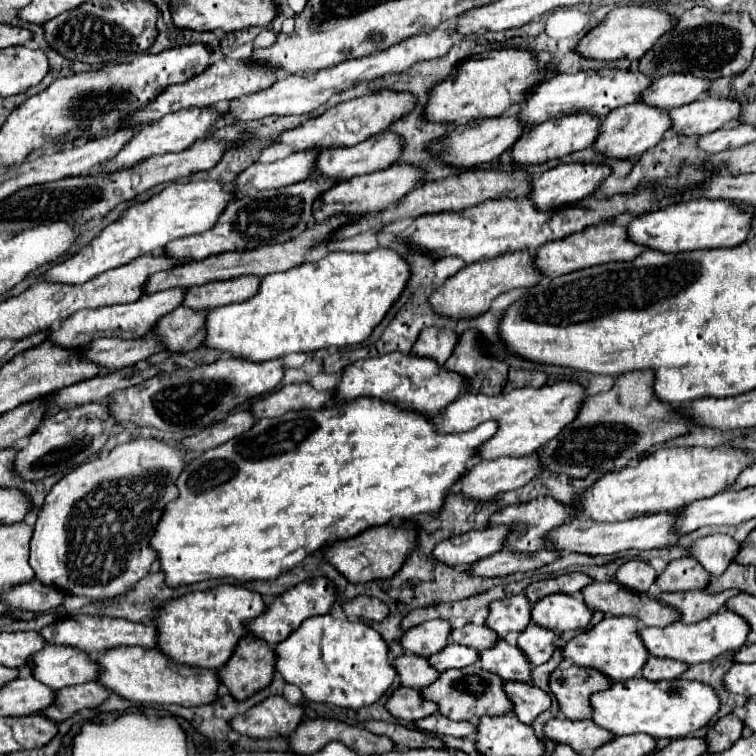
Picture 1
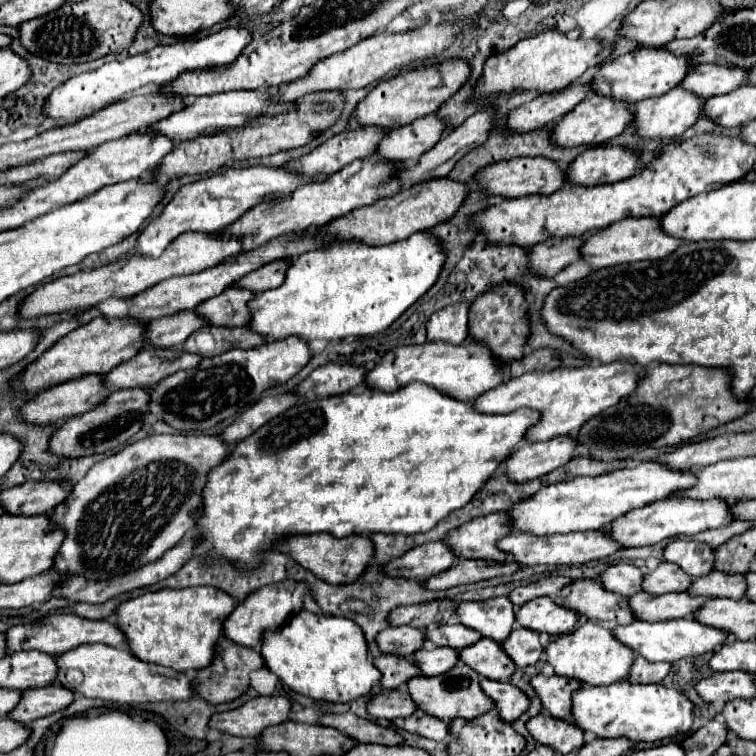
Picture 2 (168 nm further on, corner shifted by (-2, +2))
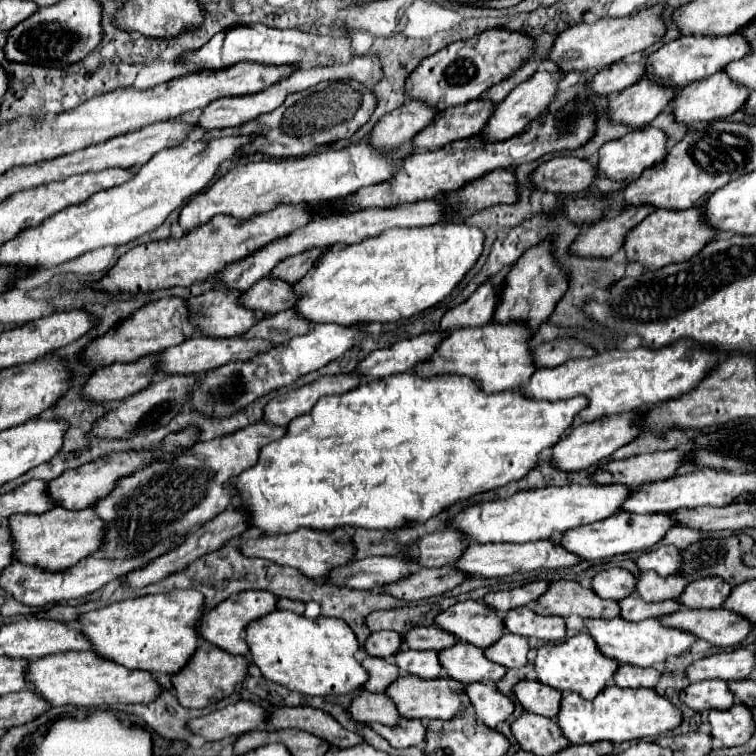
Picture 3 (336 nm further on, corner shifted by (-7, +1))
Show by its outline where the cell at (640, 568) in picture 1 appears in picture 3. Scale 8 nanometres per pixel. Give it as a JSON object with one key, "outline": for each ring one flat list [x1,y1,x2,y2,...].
{"outline":[[623,567,605,569,593,577,593,591,601,599,621,601,631,593,635,593,635,585,637,585,637,577]]}

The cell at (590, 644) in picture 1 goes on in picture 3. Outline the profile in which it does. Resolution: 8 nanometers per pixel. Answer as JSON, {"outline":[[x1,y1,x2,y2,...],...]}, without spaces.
{"outline":[[577,633,561,643,541,645,533,665,537,671,537,681,551,685,559,691,577,691,585,699,593,699,597,693,601,693,609,685,615,671,619,669,615,661,609,661,609,657,605,657,597,649,597,643,593,643,589,633]]}

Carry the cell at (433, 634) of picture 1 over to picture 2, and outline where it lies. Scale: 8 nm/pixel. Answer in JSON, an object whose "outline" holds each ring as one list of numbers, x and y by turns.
{"outline":[[388,626,384,628,384,632,376,634,376,644,382,654,410,658,418,648,424,646,424,632,410,626]]}

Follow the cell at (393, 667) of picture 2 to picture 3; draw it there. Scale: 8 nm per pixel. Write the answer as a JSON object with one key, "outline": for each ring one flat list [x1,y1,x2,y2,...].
{"outline":[[365,657,361,665,369,669,369,681,363,687,371,693,385,693,385,689,399,677,397,665,381,657]]}

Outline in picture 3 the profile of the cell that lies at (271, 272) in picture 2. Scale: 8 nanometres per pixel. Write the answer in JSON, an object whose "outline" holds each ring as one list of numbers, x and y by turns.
{"outline":[[309,249,305,251,303,255,293,255,293,257,287,257,283,259,273,271,271,271,271,277,279,277,281,281,285,279,285,283,291,283,293,281,299,281,313,265,313,261,321,255,321,249]]}

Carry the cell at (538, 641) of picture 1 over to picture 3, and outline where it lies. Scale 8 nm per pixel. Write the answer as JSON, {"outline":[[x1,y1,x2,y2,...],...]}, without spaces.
{"outline":[[505,633,495,645,485,649,487,659,503,665,503,667,523,667,527,665,527,653,529,653,529,641,527,637,517,637,511,633]]}

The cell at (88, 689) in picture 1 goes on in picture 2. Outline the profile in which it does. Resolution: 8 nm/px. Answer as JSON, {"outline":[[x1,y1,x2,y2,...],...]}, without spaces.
{"outline":[[60,684,24,690,18,706,8,712,8,718,20,724,30,724,36,718,44,718,58,710,64,710,72,700,74,700,72,692,60,688]]}

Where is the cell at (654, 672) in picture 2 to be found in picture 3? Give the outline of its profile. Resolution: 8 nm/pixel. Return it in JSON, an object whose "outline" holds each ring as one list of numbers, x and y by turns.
{"outline":[[621,665,613,677,613,683,619,687,655,687,661,673,653,667,635,667,635,665]]}

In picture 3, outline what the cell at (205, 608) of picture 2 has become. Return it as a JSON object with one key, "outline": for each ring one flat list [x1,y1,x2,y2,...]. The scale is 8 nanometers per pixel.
{"outline":[[193,589,145,595,83,613,81,631,91,639,93,651,115,663,121,663,129,669,143,669,153,675,175,675,197,651,197,643,201,639,197,625,203,617,203,611,205,599]]}

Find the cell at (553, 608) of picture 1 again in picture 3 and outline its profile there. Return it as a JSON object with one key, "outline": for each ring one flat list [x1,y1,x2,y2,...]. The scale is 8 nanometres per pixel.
{"outline":[[517,607,505,615,505,629,523,637,537,637,541,641,563,641,567,627,561,617,545,617,531,607]]}

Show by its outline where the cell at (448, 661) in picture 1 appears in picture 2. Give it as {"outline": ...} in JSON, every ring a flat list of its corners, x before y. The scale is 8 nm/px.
{"outline":[[420,648,414,652,414,664,424,676,440,676,456,666,456,650,452,648]]}

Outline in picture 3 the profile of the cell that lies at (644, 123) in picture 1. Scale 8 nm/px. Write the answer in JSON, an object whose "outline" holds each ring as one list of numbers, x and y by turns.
{"outline":[[721,71,707,79,693,81,693,85,677,89,669,103,669,111,673,113,677,123,685,123,685,125,691,125,695,121,715,121,715,119,727,117,727,115,735,113,737,109,741,109,743,103,747,101,747,97,749,97,749,89,729,81,727,75]]}

